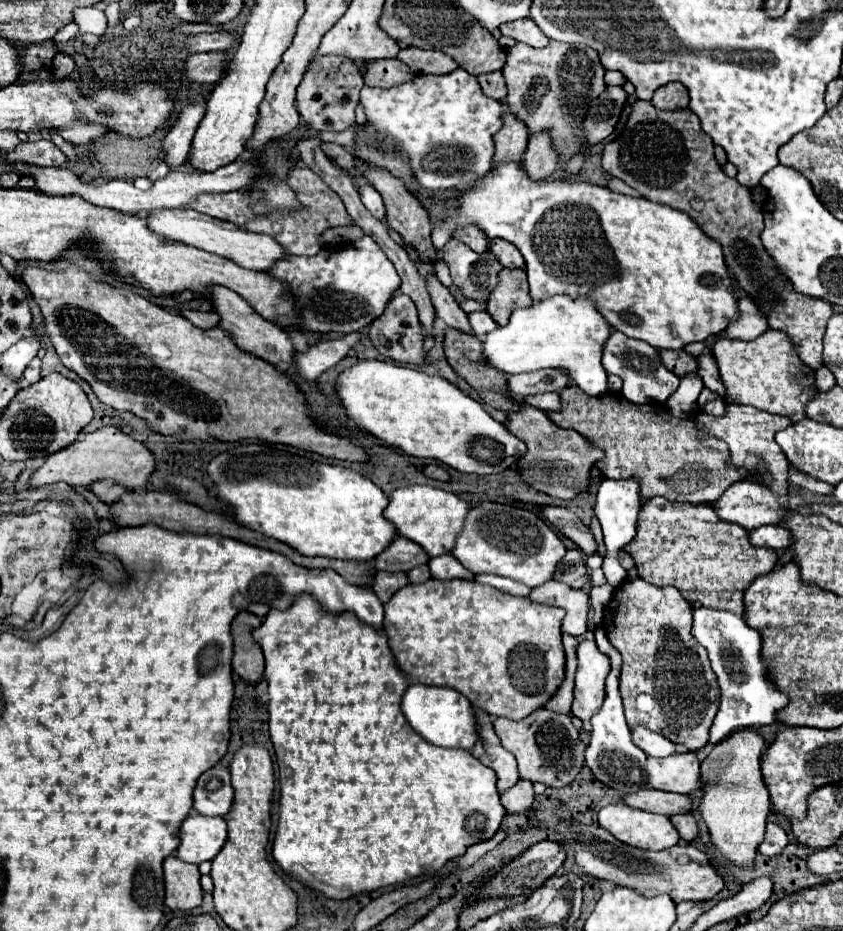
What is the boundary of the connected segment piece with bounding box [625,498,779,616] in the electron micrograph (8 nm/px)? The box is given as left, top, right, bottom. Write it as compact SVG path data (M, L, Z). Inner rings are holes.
M651 498L639 510L635 538L625 546L635 560L639 578L655 586L675 586L687 602L701 602L713 610L743 614L743 592L755 578L769 574L777 564L777 552L749 544L747 530L723 522L709 504L675 504Z

